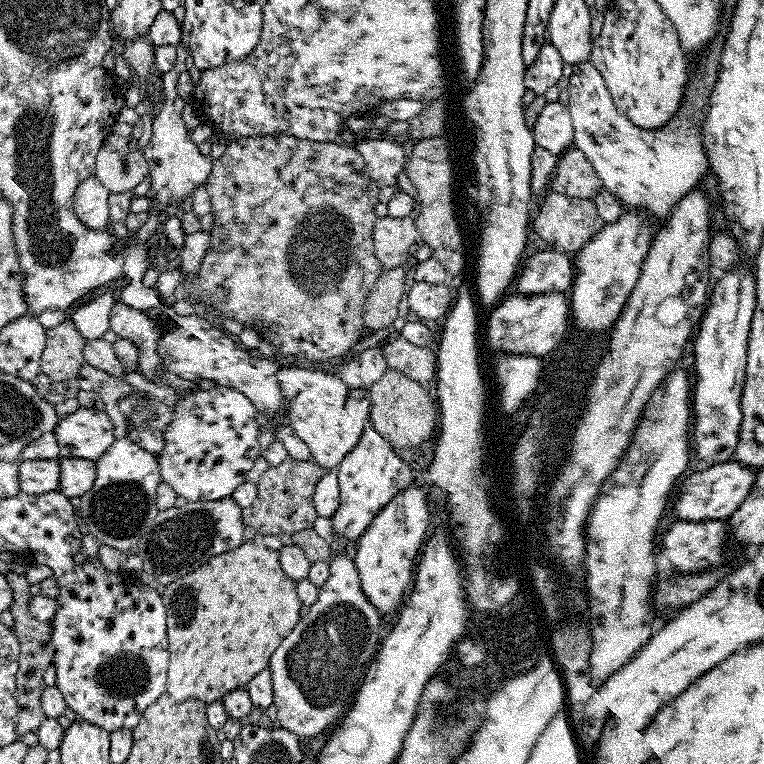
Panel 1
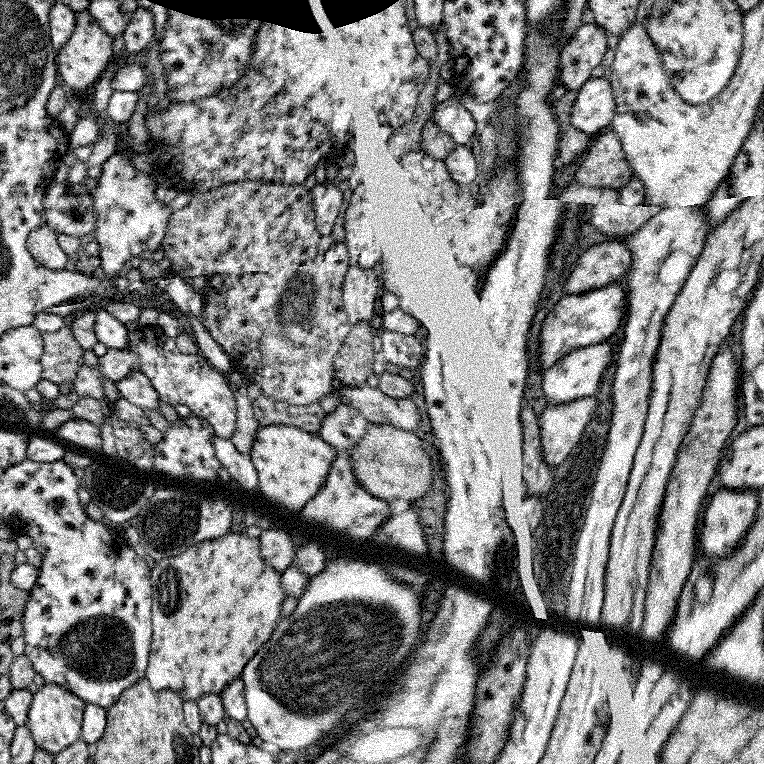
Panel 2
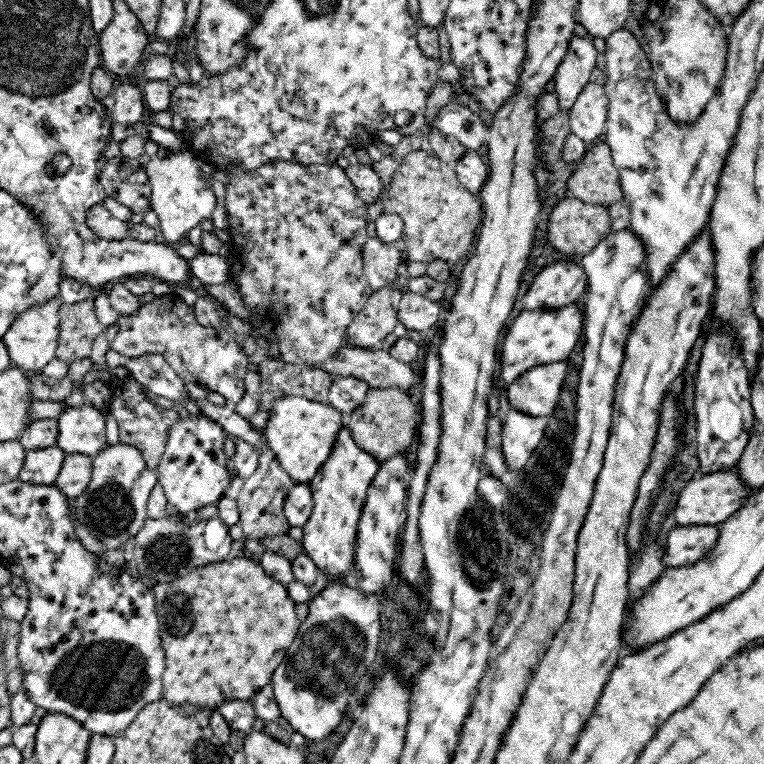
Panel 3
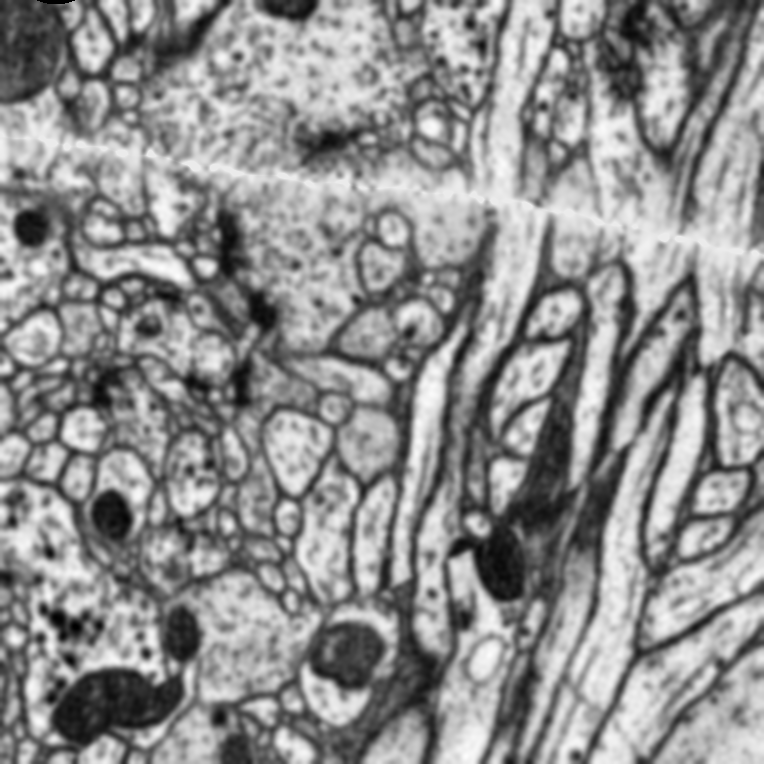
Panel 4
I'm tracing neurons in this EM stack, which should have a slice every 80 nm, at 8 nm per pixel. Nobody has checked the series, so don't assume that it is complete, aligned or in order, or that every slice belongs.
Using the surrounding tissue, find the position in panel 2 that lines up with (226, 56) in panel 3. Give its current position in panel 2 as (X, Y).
(210, 63)

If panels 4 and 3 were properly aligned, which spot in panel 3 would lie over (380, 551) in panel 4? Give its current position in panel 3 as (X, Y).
(391, 525)

